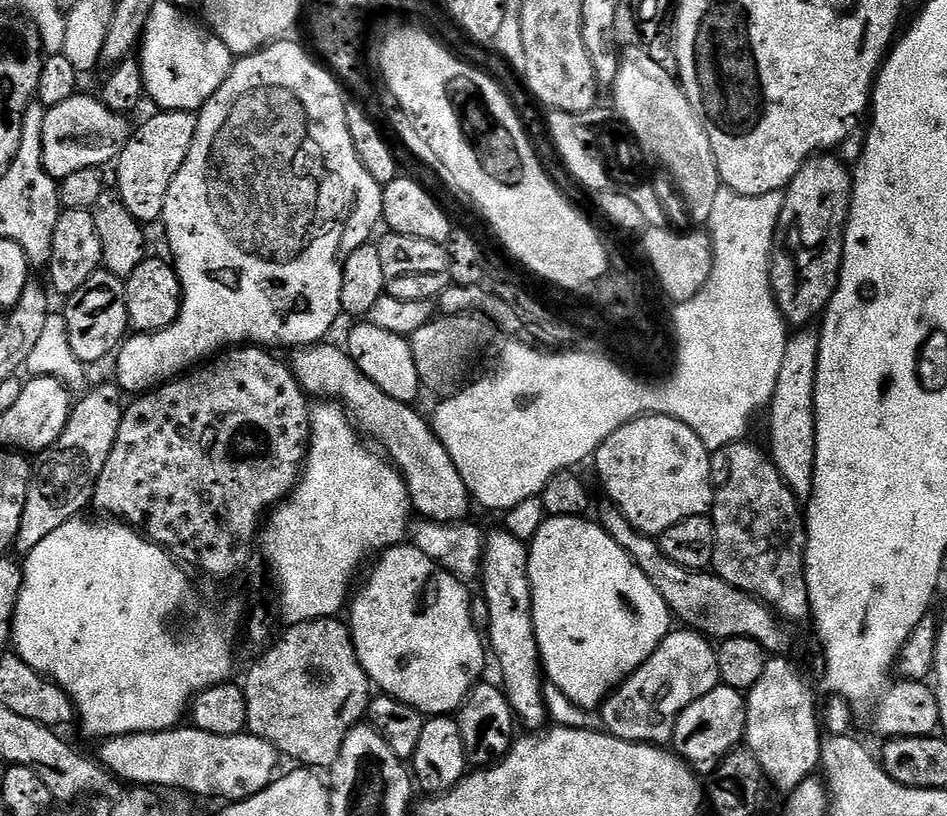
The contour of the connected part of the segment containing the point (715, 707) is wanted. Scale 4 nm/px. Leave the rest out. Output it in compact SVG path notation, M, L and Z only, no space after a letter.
M720 684L710 694L702 694L682 714L674 726L671 747L677 756L697 774L715 770L722 758L743 741L746 730L746 696L730 686Z

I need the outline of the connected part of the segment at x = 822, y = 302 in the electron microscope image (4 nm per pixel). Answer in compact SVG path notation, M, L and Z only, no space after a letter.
M817 154L811 156L794 174L794 178L789 182L784 192L784 205L782 206L781 216L778 218L775 243L772 245L771 255L771 279L772 279L772 297L776 299L776 304L780 307L780 313L784 315L785 321L793 329L800 330L805 326L811 325L811 320L819 321L824 315L824 309L832 300L832 295L836 289L836 284L840 280L840 267L844 257L844 231L848 225L848 211L852 205L852 172L849 165L844 164L836 154Z

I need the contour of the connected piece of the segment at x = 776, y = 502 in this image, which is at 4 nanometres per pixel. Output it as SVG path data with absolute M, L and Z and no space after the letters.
M741 442L727 444L711 453L712 457L712 525L716 531L716 545L712 568L727 584L749 592L768 605L781 621L795 626L811 617L812 607L804 573L804 541L806 520L801 505L787 482L780 477L771 455L756 444Z

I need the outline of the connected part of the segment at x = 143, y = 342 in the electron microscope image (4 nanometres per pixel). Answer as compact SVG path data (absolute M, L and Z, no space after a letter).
M281 38L258 52L239 57L233 63L226 82L218 86L214 98L210 98L200 109L196 118L196 133L194 142L190 146L190 154L186 154L186 162L182 162L182 170L178 170L174 182L170 182L170 190L166 190L166 206L162 217L164 232L168 235L168 248L172 251L170 260L180 279L184 301L178 318L170 327L160 332L129 335L120 345L114 356L114 361L116 360L114 380L121 393L143 394L159 388L160 385L195 369L201 362L215 357L225 346L252 345L267 346L272 350L280 350L276 348L299 350L319 344L327 337L324 335L335 326L336 319L342 316L340 299L346 258L350 258L350 254L354 254L358 246L369 243L373 239L372 231L378 226L381 227L384 214L382 210L384 189L381 184L374 182L374 178L370 178L366 166L362 166L360 155L356 153L350 126L346 126L348 104L346 99L344 100L345 89L323 63L313 58L309 49L303 43L301 44L295 44L292 38Z

